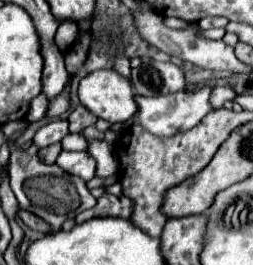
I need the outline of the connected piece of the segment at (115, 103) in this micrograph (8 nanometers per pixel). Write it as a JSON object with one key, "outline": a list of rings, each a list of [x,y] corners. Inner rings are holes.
{"outline":[[[97,70],[79,82],[77,96],[89,112],[109,122],[127,122],[135,116],[135,92],[127,78],[115,70]]]}

